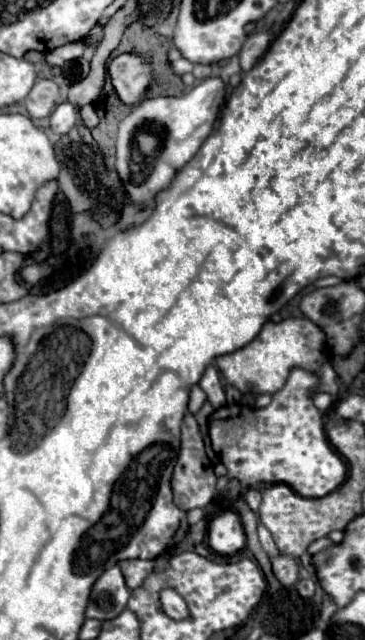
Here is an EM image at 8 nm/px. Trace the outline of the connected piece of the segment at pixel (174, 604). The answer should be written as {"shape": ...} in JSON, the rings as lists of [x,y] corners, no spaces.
{"shape":[[[165,589],[161,593],[161,603],[163,603],[163,611],[173,617],[173,619],[185,619],[189,615],[187,611],[187,603],[183,601],[183,597],[173,591],[173,589]]]}

